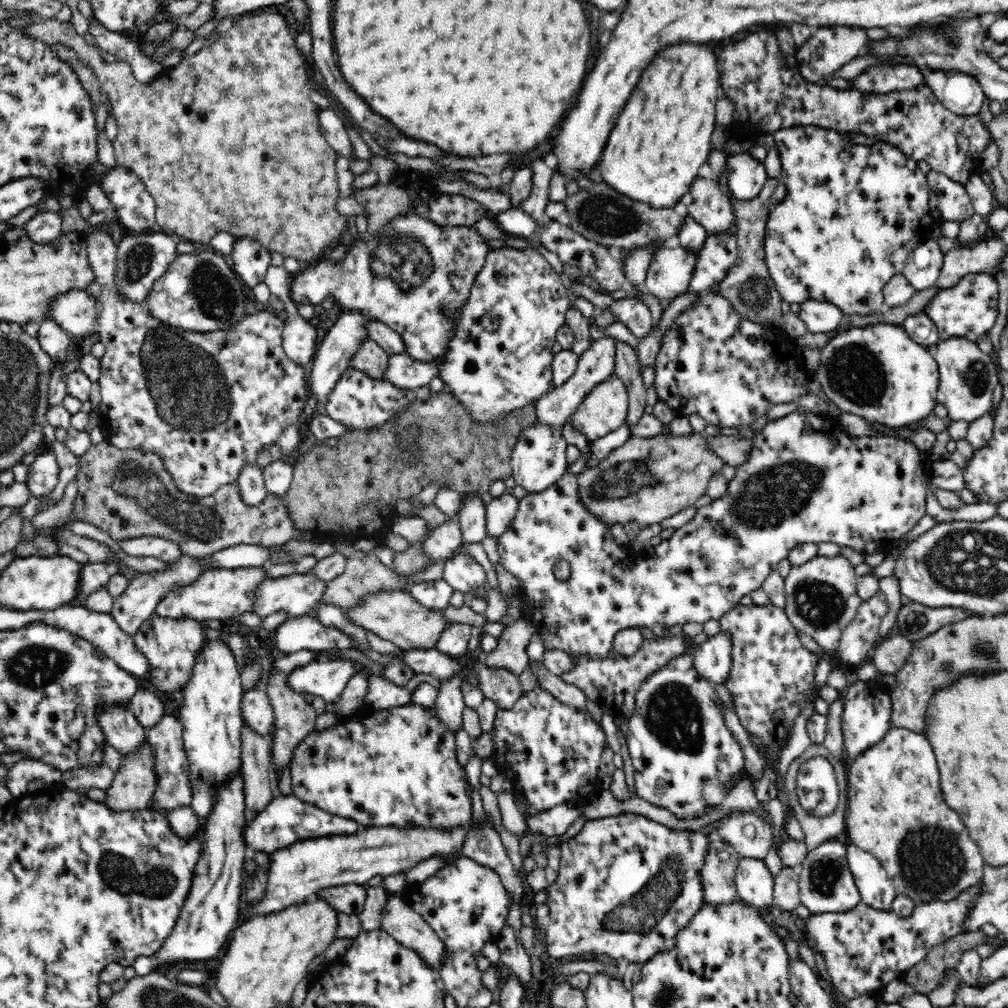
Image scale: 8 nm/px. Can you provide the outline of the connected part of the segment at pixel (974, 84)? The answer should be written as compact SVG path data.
M919 68L926 83L949 112L971 115L980 112L987 97L976 75L956 69Z

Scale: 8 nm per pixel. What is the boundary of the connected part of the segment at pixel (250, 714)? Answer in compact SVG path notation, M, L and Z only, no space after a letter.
M257 688L243 690L242 698L240 698L240 710L246 727L250 727L252 732L258 735L268 735L272 722L275 722L275 717L267 692Z

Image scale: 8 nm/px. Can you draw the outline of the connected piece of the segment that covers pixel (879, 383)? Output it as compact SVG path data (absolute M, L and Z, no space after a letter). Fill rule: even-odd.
M877 322L850 327L832 337L821 353L818 379L827 398L834 401L842 412L896 428L932 414L937 403L939 368L931 347L914 342L901 326Z

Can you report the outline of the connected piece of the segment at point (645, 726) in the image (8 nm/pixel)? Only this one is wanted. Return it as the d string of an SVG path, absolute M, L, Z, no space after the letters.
M692 647L680 656L676 656L668 665L665 665L662 670L652 674L642 685L638 688L636 696L636 715L630 719L628 726L630 727L626 735L626 742L629 750L629 755L632 759L632 765L636 769L636 789L637 797L644 798L647 802L659 806L663 809L668 809L672 813L682 818L697 817L701 815L708 807L717 807L722 804L722 800L730 794L730 789L726 787L726 781L735 773L738 772L744 765L744 754L738 744L736 737L727 728L724 715L722 712L721 701L718 695L714 693L714 684L704 681L700 678L700 674L696 673L692 667Z

